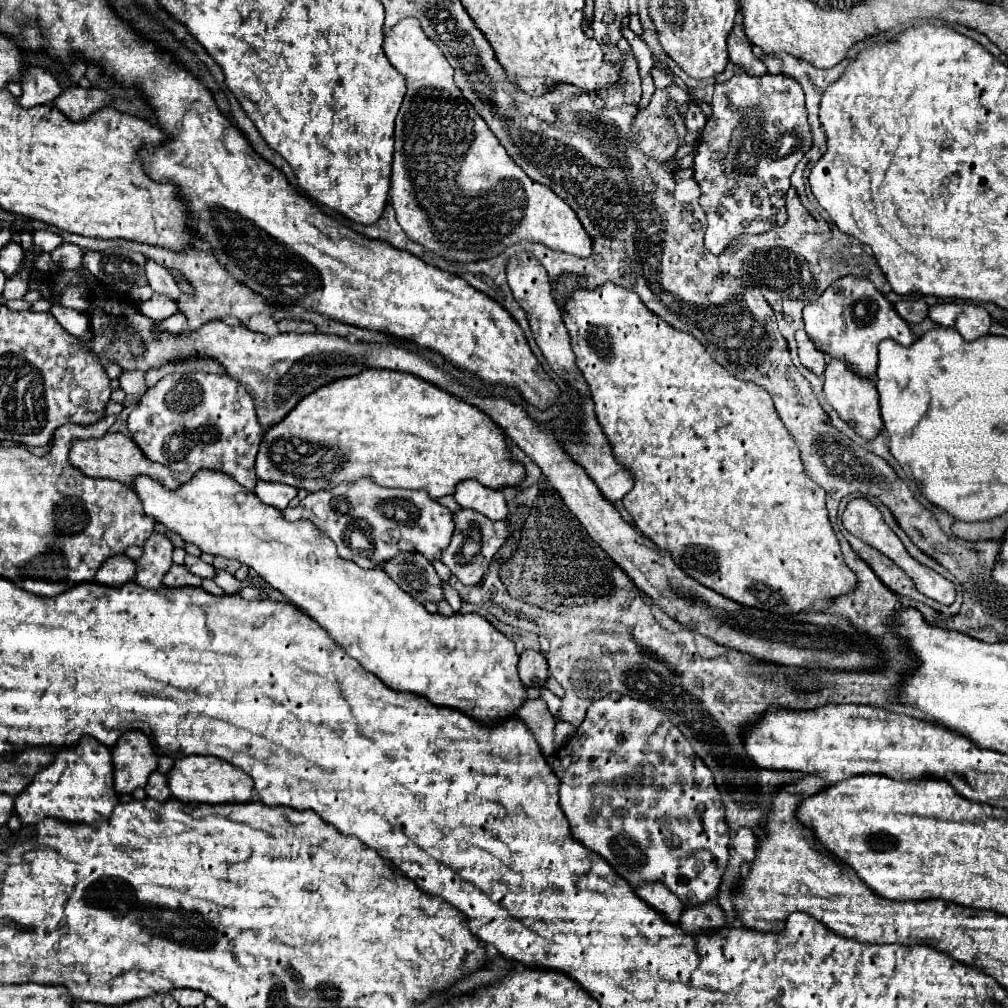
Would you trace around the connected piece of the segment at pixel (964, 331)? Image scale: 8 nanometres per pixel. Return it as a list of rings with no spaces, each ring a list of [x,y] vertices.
[[[965,302],[935,304],[929,308],[929,318],[939,326],[959,326],[959,334],[969,342],[985,336],[991,326],[991,316],[985,308]]]

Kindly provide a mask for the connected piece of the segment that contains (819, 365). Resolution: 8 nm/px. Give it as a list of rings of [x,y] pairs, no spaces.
[[[799,330],[795,334],[795,340],[797,340],[797,350],[799,350],[801,364],[807,366],[807,368],[811,368],[817,376],[821,376],[825,372],[825,366],[827,366],[825,354],[815,348],[815,344],[809,340],[809,336],[805,334],[805,330]]]

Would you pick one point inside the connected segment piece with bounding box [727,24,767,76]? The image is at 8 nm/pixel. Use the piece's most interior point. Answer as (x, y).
(740, 50)

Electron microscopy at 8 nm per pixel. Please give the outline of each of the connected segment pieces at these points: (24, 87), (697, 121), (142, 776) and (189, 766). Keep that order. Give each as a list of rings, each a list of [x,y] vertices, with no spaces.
[[[39,66],[27,68],[21,74],[19,84],[21,84],[19,104],[23,108],[33,108],[33,106],[39,106],[39,104],[49,104],[61,92],[61,88],[59,88],[57,80],[53,78],[53,74],[43,70],[43,68],[39,68]]]
[[[691,100],[689,102],[689,108],[687,108],[687,114],[685,114],[685,126],[689,132],[699,132],[703,126],[705,126],[707,118],[703,114],[703,110]]]
[[[127,730],[127,734],[123,734],[119,742],[111,748],[111,756],[113,756],[115,790],[123,794],[131,794],[135,788],[143,788],[147,784],[149,774],[157,770],[157,754],[149,738],[141,730]]]
[[[187,756],[177,758],[173,768],[167,774],[169,790],[181,802],[205,802],[205,804],[223,804],[223,802],[249,802],[253,796],[251,778],[231,766],[229,762],[215,756]]]

